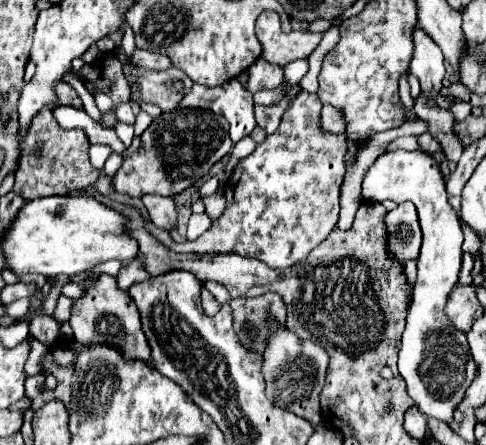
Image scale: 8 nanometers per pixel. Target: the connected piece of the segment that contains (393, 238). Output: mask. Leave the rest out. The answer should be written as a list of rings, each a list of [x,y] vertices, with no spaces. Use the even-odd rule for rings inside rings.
[[[402,202],[396,210],[386,214],[388,226],[388,250],[390,254],[400,260],[416,260],[420,252],[420,224],[418,214],[412,202]]]

